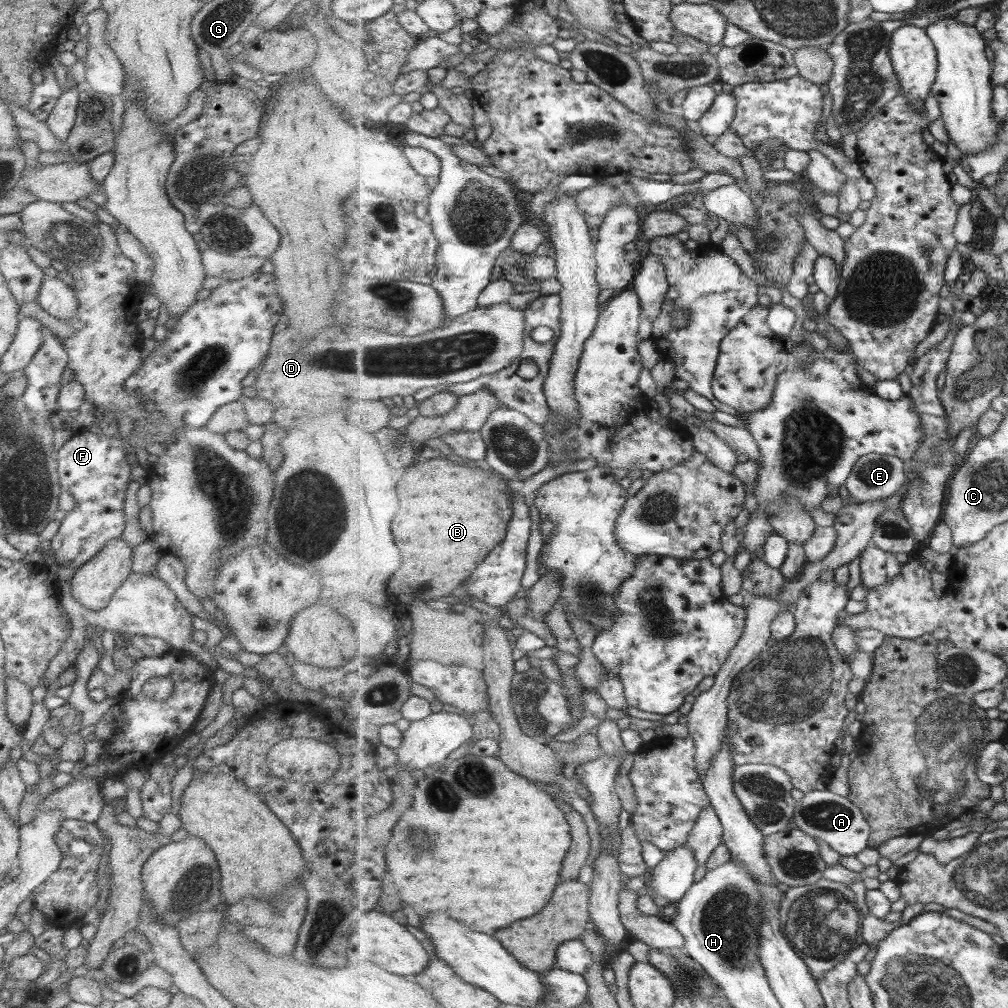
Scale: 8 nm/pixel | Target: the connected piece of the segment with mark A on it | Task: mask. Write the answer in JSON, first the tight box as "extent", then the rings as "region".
{"extent":[793,789,872,857],"region":[[[828,789],[804,793],[803,798],[797,803],[793,822],[797,829],[809,833],[815,839],[824,840],[843,856],[856,857],[870,846],[872,827],[865,819],[862,808],[849,797],[839,796]]]}

